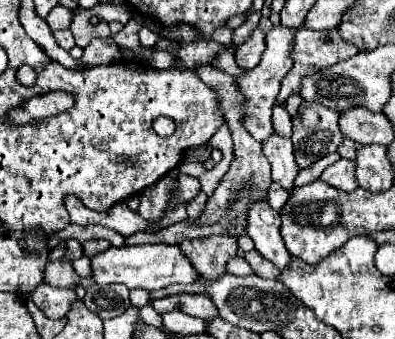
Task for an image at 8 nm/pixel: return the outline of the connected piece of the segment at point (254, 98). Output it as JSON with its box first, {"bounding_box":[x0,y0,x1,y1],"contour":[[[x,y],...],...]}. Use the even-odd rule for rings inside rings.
{"bounding_box":[234,27,296,141],"contour":[[[272,27],[270,33],[266,35],[266,49],[262,53],[260,63],[250,69],[244,71],[242,75],[234,77],[236,89],[244,99],[244,119],[242,119],[242,127],[256,139],[256,141],[264,141],[270,133],[272,133],[272,105],[276,103],[276,95],[280,89],[280,79],[286,75],[286,71],[290,69],[292,61],[290,61],[290,49],[292,49],[292,39],[294,39],[296,31],[290,31],[286,27]]]}

